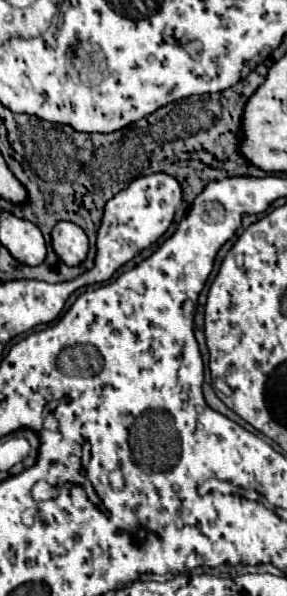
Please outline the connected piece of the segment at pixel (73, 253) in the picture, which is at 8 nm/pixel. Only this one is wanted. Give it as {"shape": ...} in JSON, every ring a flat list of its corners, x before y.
{"shape":[[57,222,51,232,51,244,67,266,79,266,89,252,87,234,79,226,73,226,73,222]]}

